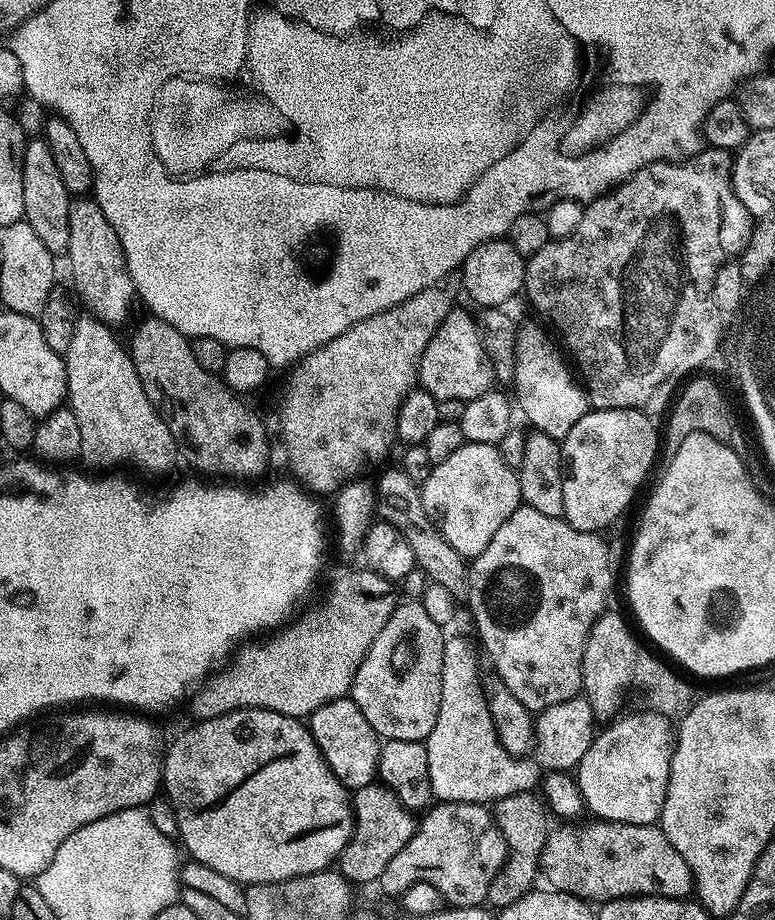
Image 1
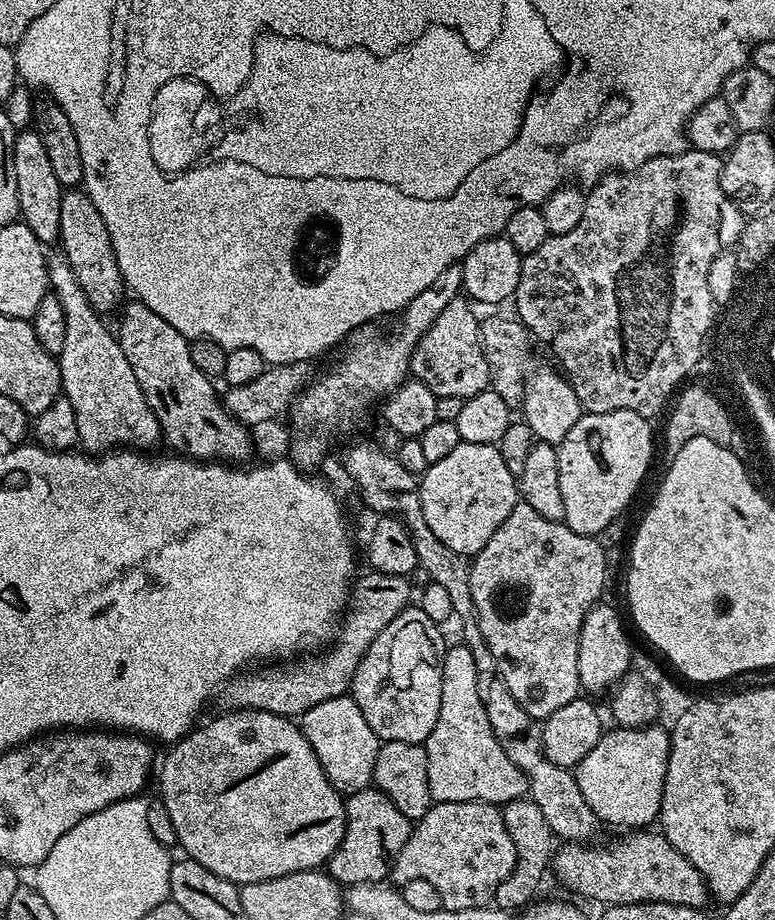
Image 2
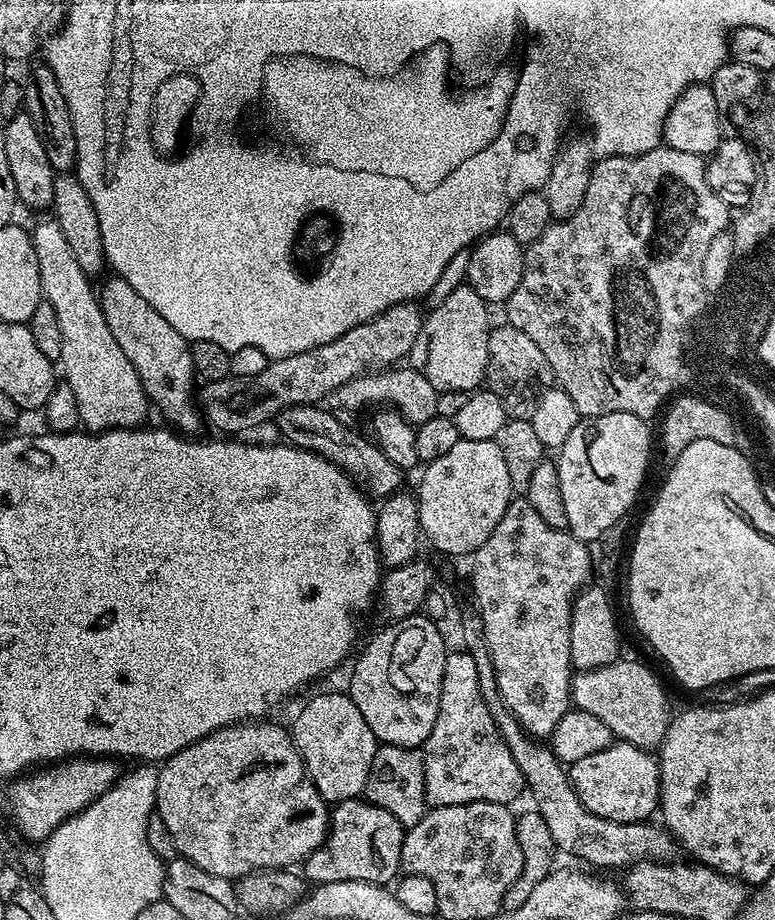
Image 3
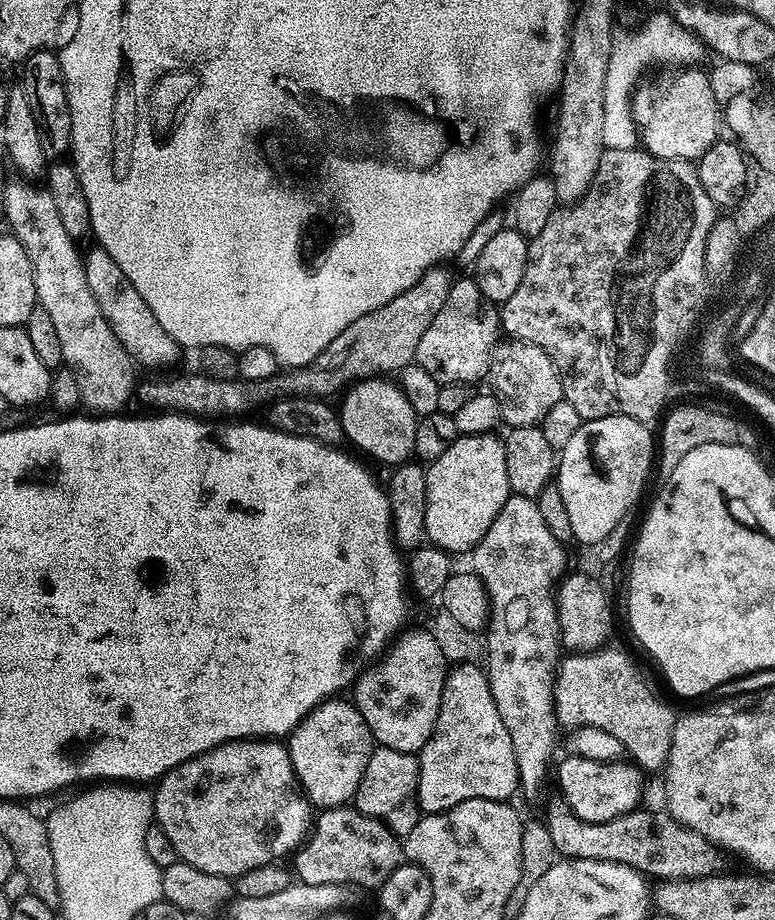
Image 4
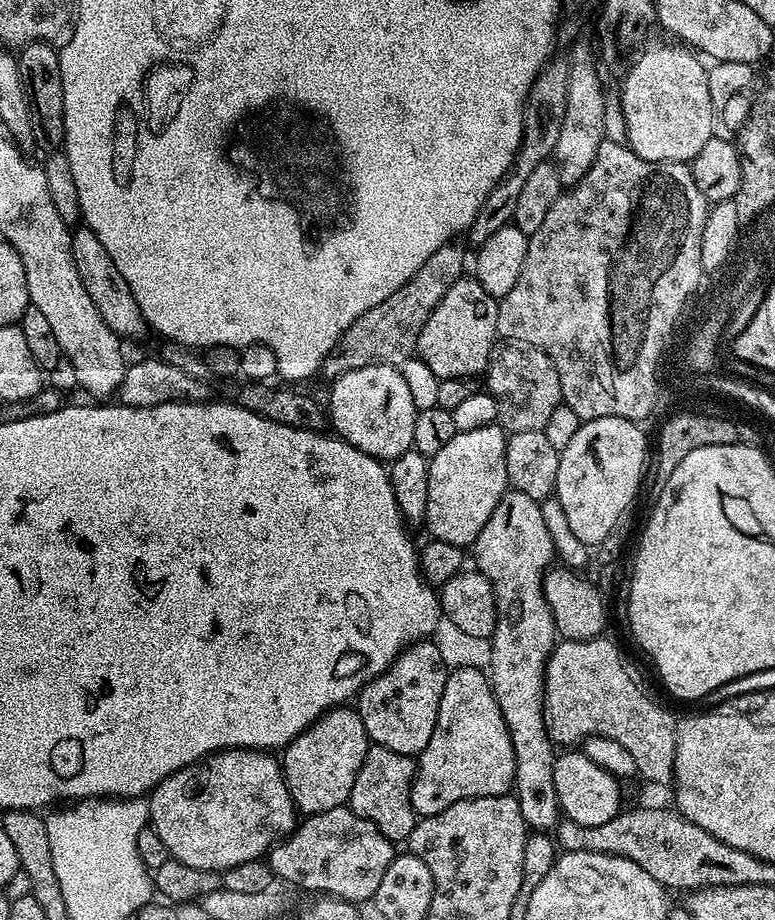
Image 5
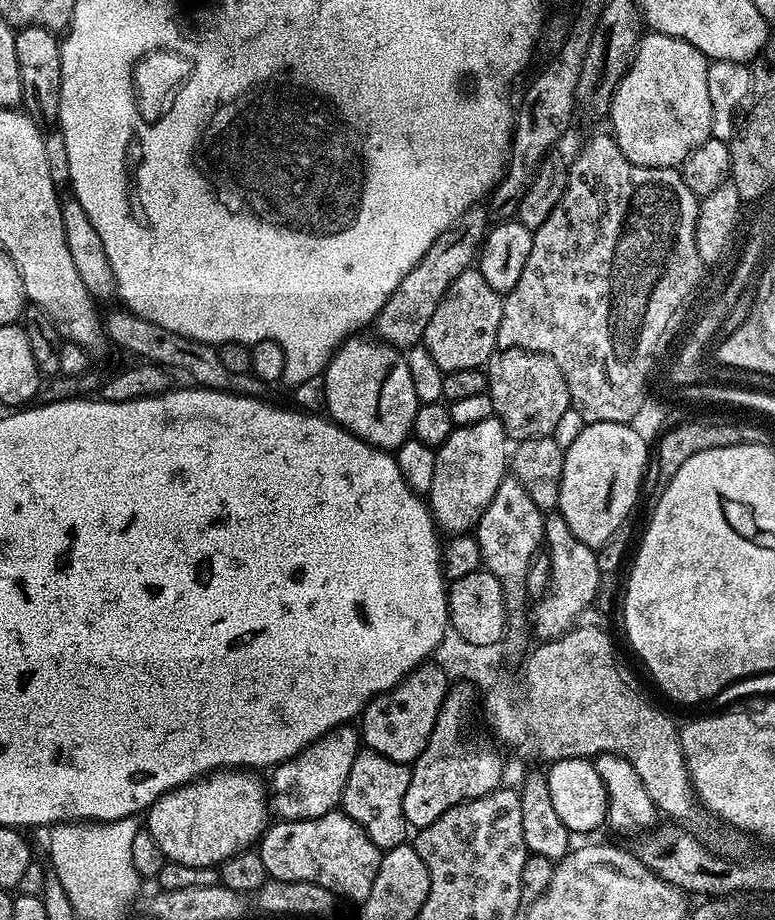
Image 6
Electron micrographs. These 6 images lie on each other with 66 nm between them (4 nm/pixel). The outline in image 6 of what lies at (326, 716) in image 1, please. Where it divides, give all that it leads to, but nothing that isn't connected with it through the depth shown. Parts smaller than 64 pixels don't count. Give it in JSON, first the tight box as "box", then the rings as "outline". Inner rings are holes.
{"box":[270,726,362,820],"outline":[[[341,726],[330,731],[310,746],[303,748],[293,760],[275,765],[270,780],[270,802],[280,820],[309,820],[327,812],[337,811],[344,799],[346,778],[350,778],[350,766],[362,751],[362,737],[355,727]]]}

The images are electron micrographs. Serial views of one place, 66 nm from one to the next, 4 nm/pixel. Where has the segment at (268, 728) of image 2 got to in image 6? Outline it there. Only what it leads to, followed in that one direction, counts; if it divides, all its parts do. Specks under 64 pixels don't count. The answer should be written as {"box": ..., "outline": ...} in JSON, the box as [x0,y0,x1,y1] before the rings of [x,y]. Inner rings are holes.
{"box":[146,770,270,868],"outline":[[[217,770],[157,798],[146,810],[146,829],[157,842],[166,860],[182,866],[216,868],[234,854],[249,851],[270,824],[270,792],[265,781],[263,784],[256,776],[259,775],[248,770]]]}

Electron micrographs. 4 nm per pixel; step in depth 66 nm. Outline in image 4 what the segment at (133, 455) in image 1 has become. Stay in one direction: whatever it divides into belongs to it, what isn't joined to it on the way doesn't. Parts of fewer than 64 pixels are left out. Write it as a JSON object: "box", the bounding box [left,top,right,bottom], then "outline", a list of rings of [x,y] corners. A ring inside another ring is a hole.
{"box":[4,183,138,414],"outline":[[[20,183],[24,184],[12,184],[4,192],[4,216],[12,227],[9,228],[11,235],[16,236],[18,242],[26,246],[26,254],[30,254],[37,305],[46,310],[46,314],[50,314],[50,319],[54,322],[58,342],[62,342],[64,364],[78,382],[81,405],[92,414],[123,413],[127,409],[124,407],[130,402],[133,403],[138,383],[132,355],[124,349],[122,342],[118,342],[118,338],[114,338],[114,330],[110,330],[106,318],[102,318],[102,310],[98,310],[94,294],[90,294],[90,286],[86,283],[84,256],[76,249],[79,248],[77,241],[73,240],[70,234],[66,234],[66,229],[62,227],[62,218],[58,218],[54,198],[50,198],[50,194],[43,187],[31,188],[28,185],[31,183]]]}

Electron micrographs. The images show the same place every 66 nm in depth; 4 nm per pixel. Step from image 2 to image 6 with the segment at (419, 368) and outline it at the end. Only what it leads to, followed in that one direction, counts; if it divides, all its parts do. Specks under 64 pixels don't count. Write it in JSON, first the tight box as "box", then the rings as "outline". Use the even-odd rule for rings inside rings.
{"box":[423,270,503,373],"outline":[[[469,270],[458,274],[446,290],[442,302],[438,302],[438,310],[434,310],[434,318],[430,318],[430,326],[426,326],[423,347],[427,348],[430,358],[438,362],[444,373],[483,369],[492,353],[497,351],[498,322],[502,322],[503,305],[501,293],[489,286],[480,271]]]}

